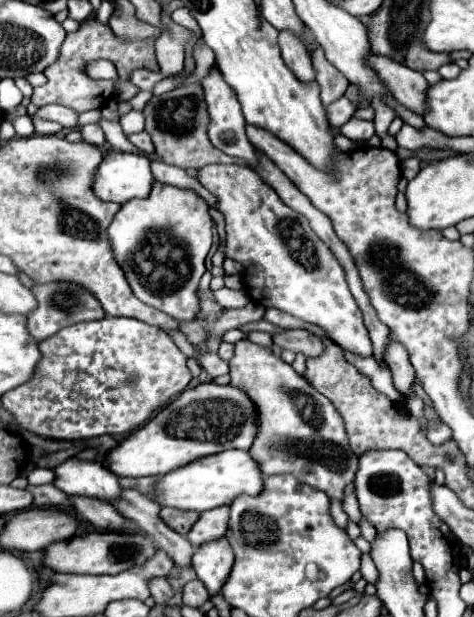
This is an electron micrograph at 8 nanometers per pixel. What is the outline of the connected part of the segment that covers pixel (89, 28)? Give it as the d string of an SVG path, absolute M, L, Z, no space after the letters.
M97 18L93 22L83 22L81 28L77 32L67 34L63 46L61 46L61 54L59 60L45 68L45 76L47 76L47 84L41 88L33 88L33 96L31 98L39 98L39 100L31 100L35 106L45 106L45 104L61 104L61 106L69 106L77 112L87 112L93 108L103 108L107 100L113 98L113 90L115 90L115 82L111 80L89 80L83 72L85 64L91 60L111 60L117 66L117 74L119 80L125 82L129 80L131 72L137 68L147 68L151 72L159 72L157 66L157 58L155 58L155 48L153 48L155 40L147 38L147 40L123 40L119 36L113 34L111 26L101 24Z

